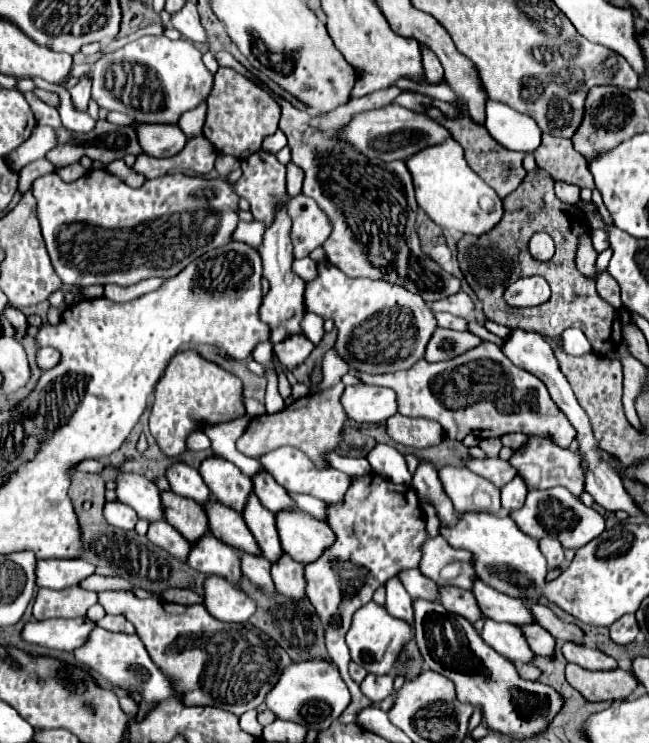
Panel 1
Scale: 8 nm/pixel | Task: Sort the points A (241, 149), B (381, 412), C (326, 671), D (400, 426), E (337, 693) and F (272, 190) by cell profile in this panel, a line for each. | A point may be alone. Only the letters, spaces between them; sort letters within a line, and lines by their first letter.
A
B
C E
D
F

